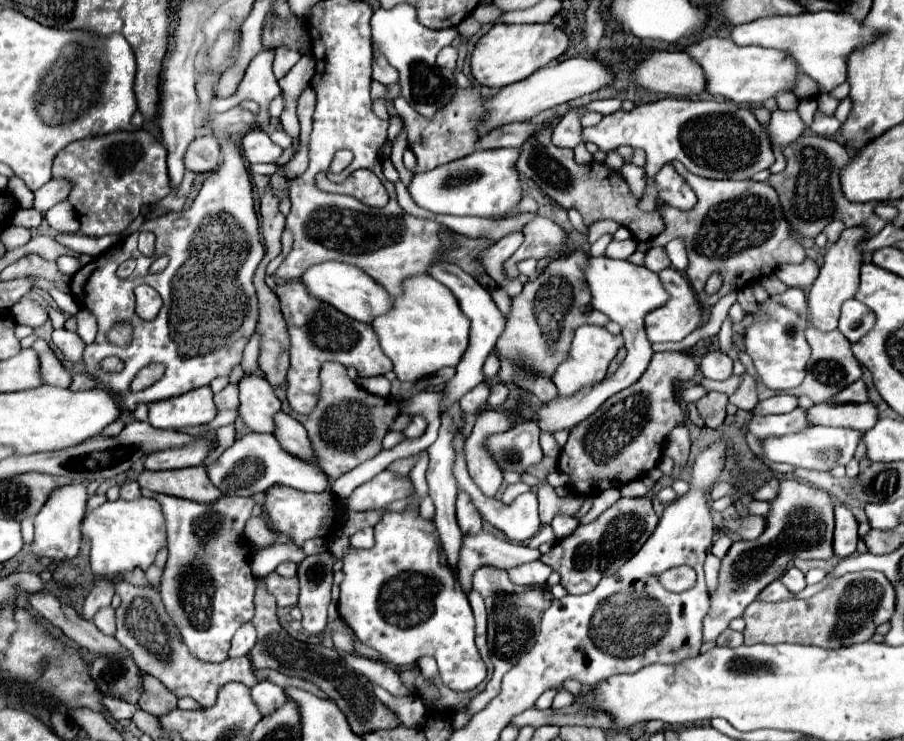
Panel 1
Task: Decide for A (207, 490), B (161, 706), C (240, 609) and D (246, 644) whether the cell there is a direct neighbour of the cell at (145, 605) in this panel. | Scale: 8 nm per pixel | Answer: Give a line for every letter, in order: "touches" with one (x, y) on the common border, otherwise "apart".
A: apart
B: touches (160, 681)
C: touches (182, 636)
D: touches (238, 656)

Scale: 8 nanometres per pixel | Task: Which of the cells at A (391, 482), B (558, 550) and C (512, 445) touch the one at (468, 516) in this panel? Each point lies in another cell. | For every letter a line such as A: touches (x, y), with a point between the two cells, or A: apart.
A: apart
B: apart
C: apart

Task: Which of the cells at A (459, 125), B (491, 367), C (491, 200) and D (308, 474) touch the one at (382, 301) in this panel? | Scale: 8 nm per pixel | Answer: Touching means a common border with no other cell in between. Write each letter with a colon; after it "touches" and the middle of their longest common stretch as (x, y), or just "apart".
A: apart
B: apart
C: apart
D: apart

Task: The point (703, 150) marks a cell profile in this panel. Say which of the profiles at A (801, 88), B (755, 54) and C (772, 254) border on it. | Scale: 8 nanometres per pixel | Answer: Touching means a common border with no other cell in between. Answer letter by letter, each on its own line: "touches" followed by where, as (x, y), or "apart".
A: apart
B: touches (728, 99)
C: touches (707, 177)

